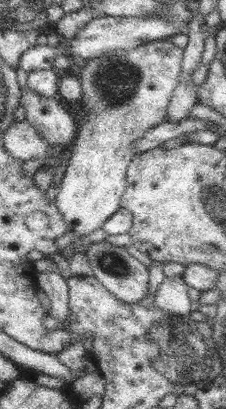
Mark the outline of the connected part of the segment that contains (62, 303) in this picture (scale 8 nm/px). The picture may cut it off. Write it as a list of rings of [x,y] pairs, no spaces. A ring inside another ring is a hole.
[[[52,271],[37,273],[35,281],[37,287],[42,289],[50,299],[51,312],[49,315],[60,323],[59,329],[65,329],[65,325],[69,324],[70,315],[67,280],[59,272]]]

